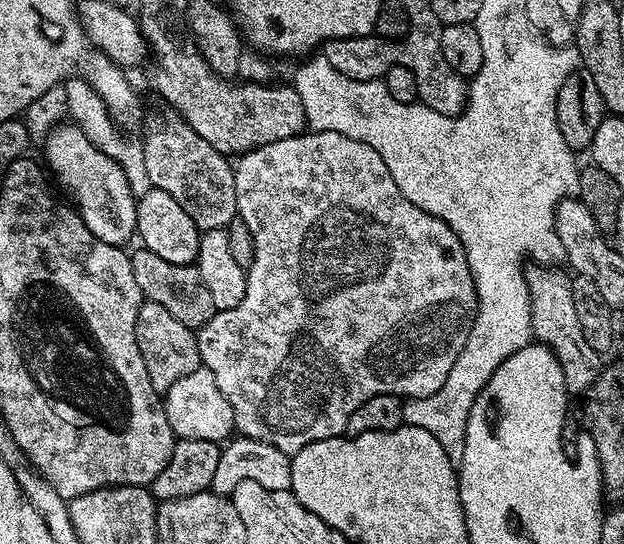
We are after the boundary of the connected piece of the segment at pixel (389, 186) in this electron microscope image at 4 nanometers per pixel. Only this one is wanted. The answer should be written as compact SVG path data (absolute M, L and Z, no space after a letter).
M310 131L296 137L288 137L284 141L272 141L268 145L260 145L256 149L249 151L246 155L237 156L236 162L233 164L233 169L234 180L236 181L238 218L242 219L244 225L248 225L249 231L252 232L252 241L256 245L256 253L254 254L252 265L246 272L244 301L240 301L240 305L236 305L236 309L215 311L213 317L203 327L197 328L196 338L198 340L198 358L201 366L208 368L216 377L216 385L220 385L220 393L224 393L228 405L232 405L234 431L239 436L248 439L259 439L265 443L271 443L276 449L280 449L286 455L293 457L297 451L304 449L309 443L339 438L346 430L348 417L352 417L352 413L356 413L356 409L361 403L368 401L368 397L397 395L406 399L419 399L420 397L428 397L432 393L436 393L436 389L440 389L440 385L444 385L444 377L448 377L448 369L452 369L452 361L456 361L456 357L460 357L460 349L464 349L466 335L470 332L470 325L473 323L478 309L478 294L474 288L472 273L468 269L466 254L460 245L458 235L452 233L452 229L448 229L448 225L444 221L440 221L436 217L424 213L424 209L412 205L412 201L408 201L402 196L400 189L396 185L396 181L392 181L392 173L388 173L388 165L384 165L380 153L376 153L376 149L372 149L352 137L344 137L335 131Z

